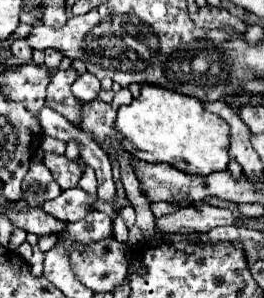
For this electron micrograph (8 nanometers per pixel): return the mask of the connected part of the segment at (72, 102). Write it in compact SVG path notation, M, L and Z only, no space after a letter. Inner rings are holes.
M72 67L66 71L56 71L48 85L48 97L46 97L46 107L56 109L66 119L70 119L70 123L78 123L78 107L82 107L82 103L70 91L76 79L78 73Z

